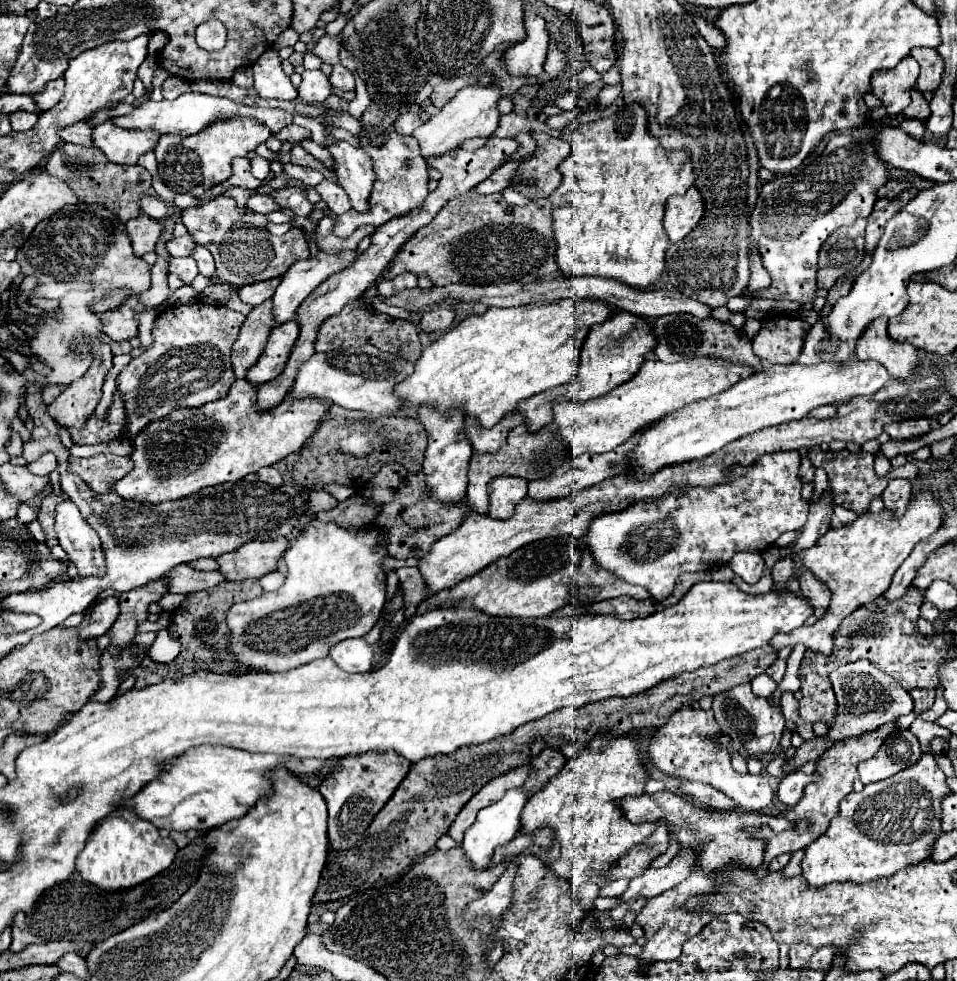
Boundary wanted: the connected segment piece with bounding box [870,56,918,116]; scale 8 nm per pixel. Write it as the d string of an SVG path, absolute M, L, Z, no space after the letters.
M906 58L902 60L896 68L890 68L890 72L886 70L886 76L872 76L872 94L884 104L888 116L898 116L908 104L910 104L910 90L914 88L914 82L918 78L918 62L914 62L914 58Z

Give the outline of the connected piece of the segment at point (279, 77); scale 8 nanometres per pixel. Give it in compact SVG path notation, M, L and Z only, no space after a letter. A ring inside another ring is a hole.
M266 50L258 62L252 66L254 70L254 88L262 98L280 98L280 100L296 100L298 90L292 86L290 78L280 68L278 50Z

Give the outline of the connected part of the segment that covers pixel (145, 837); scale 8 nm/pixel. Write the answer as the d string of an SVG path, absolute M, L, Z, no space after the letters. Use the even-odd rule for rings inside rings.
M116 808L88 836L86 846L76 858L76 870L86 882L100 890L128 890L166 870L174 862L176 852L178 848L174 840L162 838L154 824L134 816L128 808ZM114 818L126 822L114 822Z

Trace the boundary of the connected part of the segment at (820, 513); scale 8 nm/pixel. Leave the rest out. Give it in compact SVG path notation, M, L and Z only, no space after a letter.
M826 492L822 496L822 502L810 506L810 514L808 514L808 522L806 526L802 528L800 536L796 538L794 546L792 546L792 552L800 552L800 550L806 550L810 546L816 544L816 540L826 534L826 530L830 528L830 518L832 518L832 504L828 502L830 500L830 494Z

